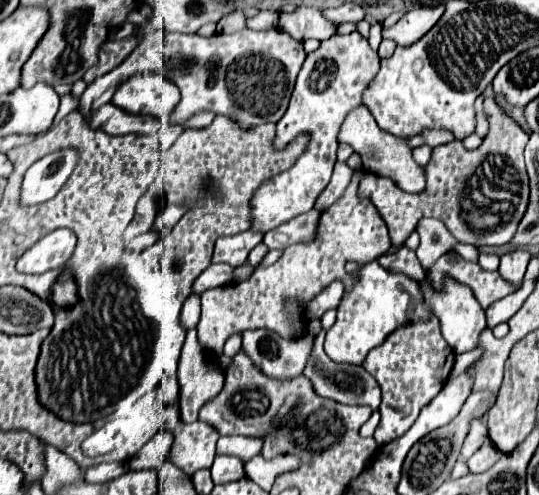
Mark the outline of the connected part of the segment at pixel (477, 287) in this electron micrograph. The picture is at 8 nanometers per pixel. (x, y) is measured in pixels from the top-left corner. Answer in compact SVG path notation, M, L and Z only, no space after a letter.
M442 255L432 265L432 269L428 273L438 289L442 287L444 275L450 275L456 281L468 285L484 309L488 309L494 301L498 301L498 299L502 299L518 289L518 287L506 283L496 271L484 271L484 269L480 269L480 265L468 263L462 257Z

